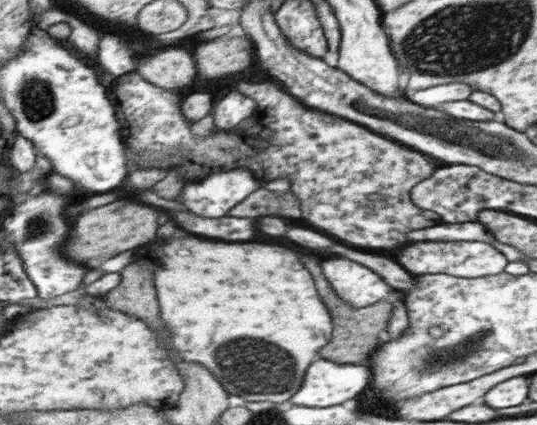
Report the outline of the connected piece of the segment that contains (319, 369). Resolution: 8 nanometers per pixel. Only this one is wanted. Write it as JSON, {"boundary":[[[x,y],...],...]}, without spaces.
{"boundary":[[[317,360],[315,364],[309,366],[305,378],[307,378],[307,382],[302,384],[299,390],[295,392],[295,396],[292,396],[287,402],[299,406],[325,408],[336,404],[341,405],[341,402],[357,396],[369,384],[371,371],[369,367],[365,368],[365,366],[339,364],[335,360]]]}

